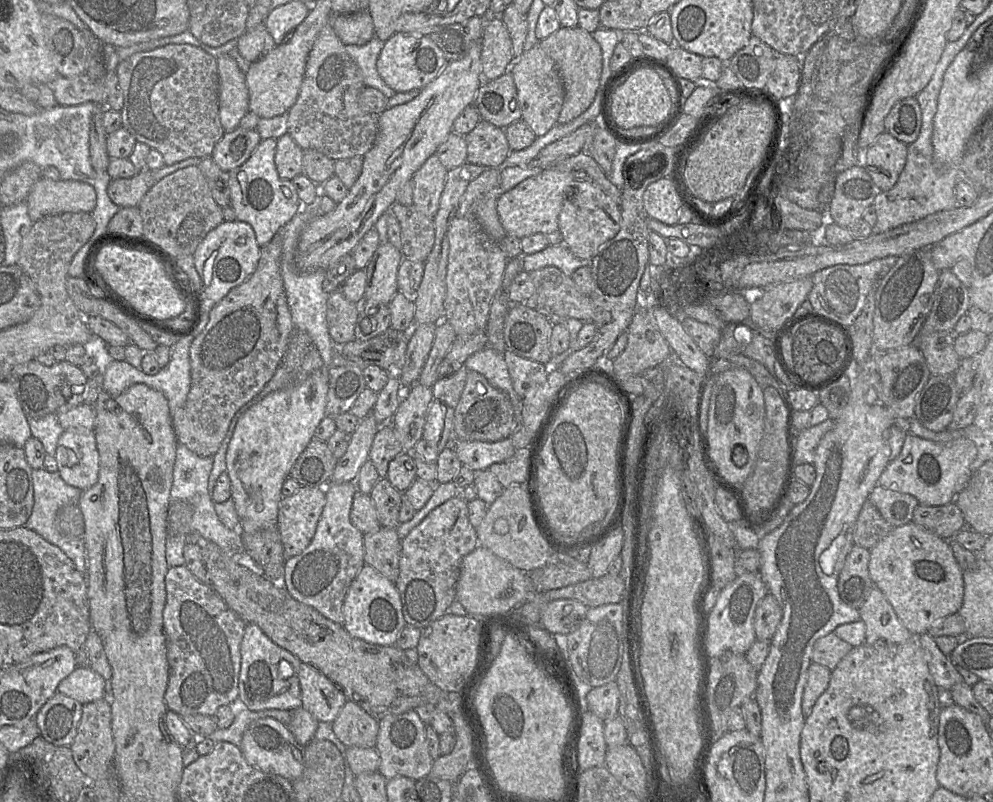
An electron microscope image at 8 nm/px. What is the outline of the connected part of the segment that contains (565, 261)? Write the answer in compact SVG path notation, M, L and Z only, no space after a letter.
M565 245L548 246L540 252L523 255L522 259L525 272L554 266L566 276L572 276L578 268L589 265L590 261L576 257Z

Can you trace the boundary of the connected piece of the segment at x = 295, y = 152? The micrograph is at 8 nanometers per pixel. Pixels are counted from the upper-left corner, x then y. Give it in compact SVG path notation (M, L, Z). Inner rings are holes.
M285 133L277 139L275 152L275 165L279 176L292 180L303 173L303 149Z

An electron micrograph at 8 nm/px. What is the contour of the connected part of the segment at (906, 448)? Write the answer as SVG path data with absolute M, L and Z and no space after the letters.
M907 433L900 454L879 478L884 488L912 495L920 505L942 506L954 501L971 478L970 465L977 456L976 445L966 437L940 444Z

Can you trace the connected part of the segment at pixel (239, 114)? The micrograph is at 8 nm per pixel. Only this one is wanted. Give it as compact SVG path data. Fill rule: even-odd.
M227 54L217 59L219 117L225 132L238 128L241 119L249 112L249 91L245 73Z

